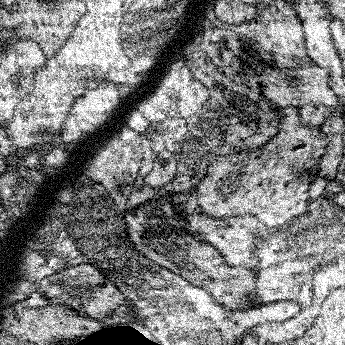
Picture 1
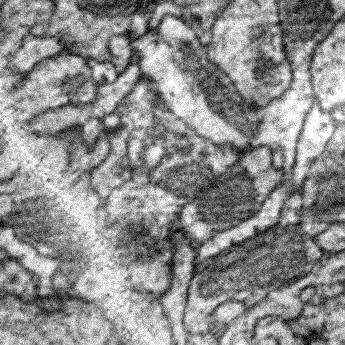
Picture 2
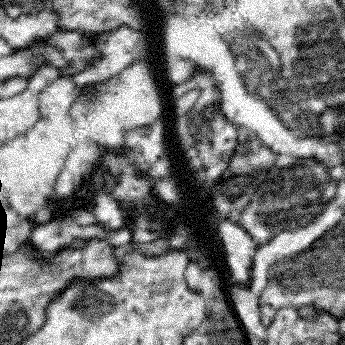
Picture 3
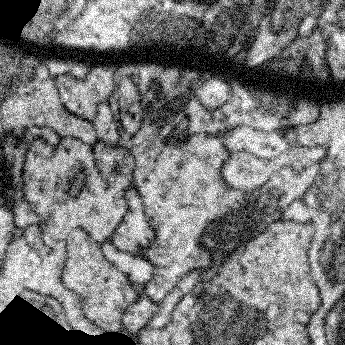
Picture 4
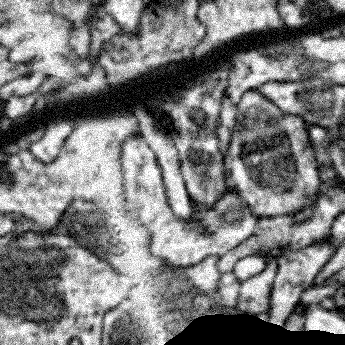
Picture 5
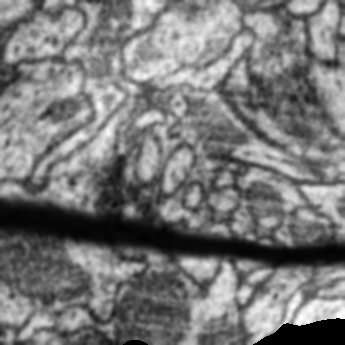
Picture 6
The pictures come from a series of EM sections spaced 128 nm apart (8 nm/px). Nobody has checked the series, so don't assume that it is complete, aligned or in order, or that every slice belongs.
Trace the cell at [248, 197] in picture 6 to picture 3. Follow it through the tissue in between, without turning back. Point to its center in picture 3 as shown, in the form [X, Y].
[298, 191]

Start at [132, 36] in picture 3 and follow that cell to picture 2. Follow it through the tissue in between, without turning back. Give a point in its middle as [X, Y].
[34, 49]

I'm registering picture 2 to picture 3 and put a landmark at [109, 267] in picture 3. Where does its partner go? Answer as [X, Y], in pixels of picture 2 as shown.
[10, 271]

